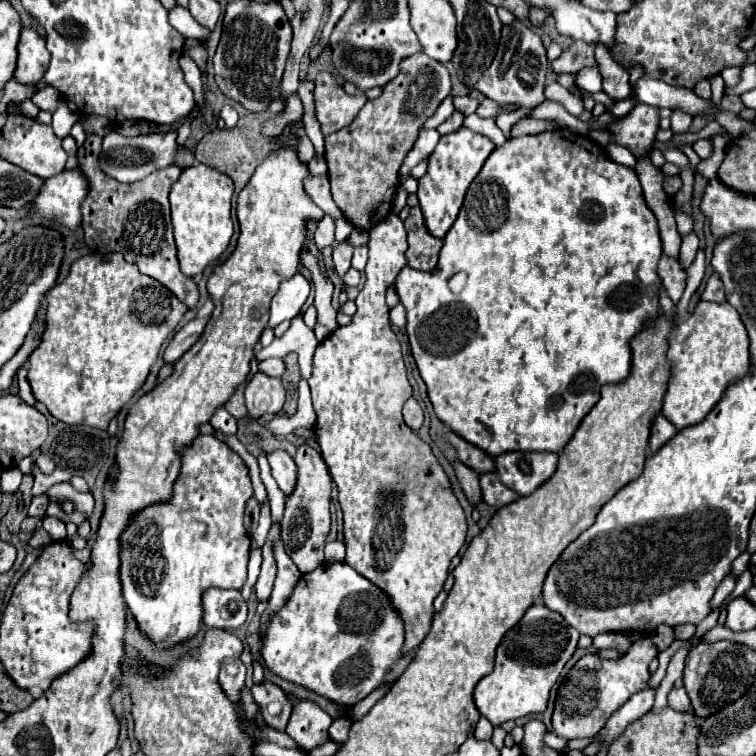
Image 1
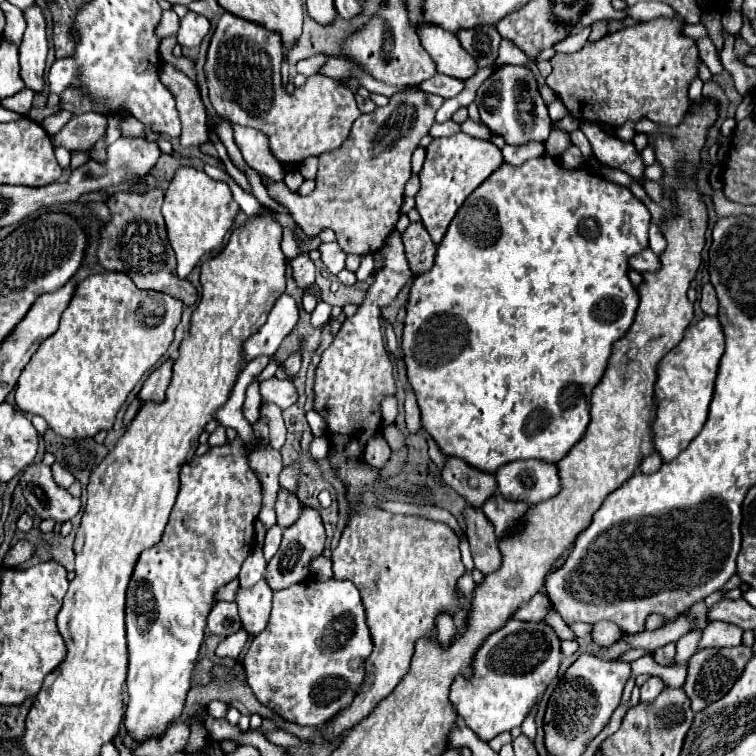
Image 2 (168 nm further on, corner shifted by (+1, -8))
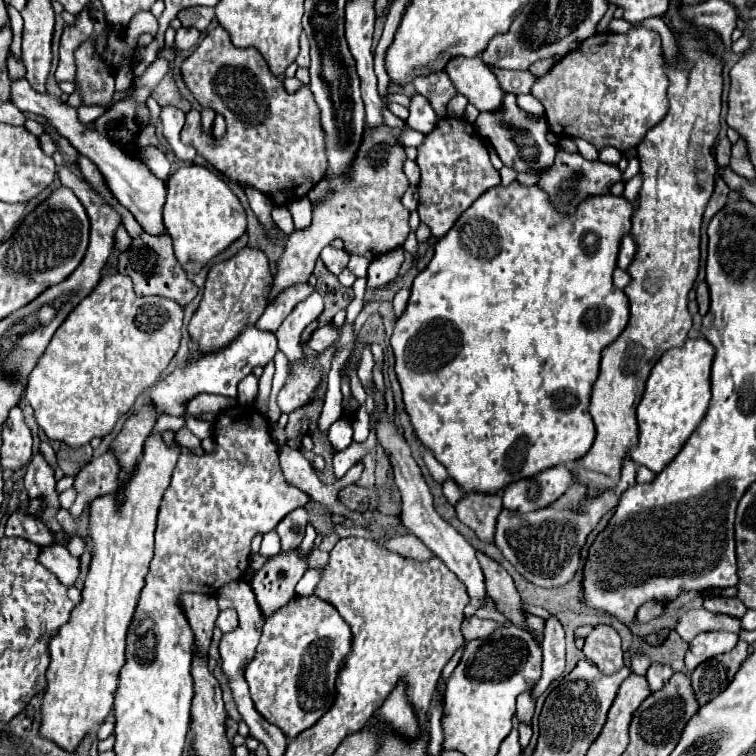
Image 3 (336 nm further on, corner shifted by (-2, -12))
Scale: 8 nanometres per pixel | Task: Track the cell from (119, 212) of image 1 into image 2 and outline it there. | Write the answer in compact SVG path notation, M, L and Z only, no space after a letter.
M152 188L146 194L114 192L108 198L112 222L104 224L104 230L100 232L98 262L106 270L128 274L138 288L158 290L178 298L186 306L194 306L198 302L196 288L188 280L180 280L176 276L176 258L166 238L166 224L160 214L162 198L164 192L158 188Z

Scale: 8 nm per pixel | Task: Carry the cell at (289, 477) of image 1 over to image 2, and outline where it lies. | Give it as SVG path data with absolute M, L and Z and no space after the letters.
M286 490L278 492L278 500L276 500L276 518L280 524L280 528L288 528L292 526L300 516L300 502L296 496L290 496Z

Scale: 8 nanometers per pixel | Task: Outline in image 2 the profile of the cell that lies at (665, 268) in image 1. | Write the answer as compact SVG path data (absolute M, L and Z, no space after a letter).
M644 248L642 252L630 256L628 264L630 264L632 270L638 270L638 272L646 272L646 270L652 270L654 272L660 266L658 264L658 256L650 248Z

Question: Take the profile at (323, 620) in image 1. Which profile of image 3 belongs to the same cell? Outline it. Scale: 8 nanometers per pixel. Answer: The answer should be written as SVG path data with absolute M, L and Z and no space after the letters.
M295 596L279 608L273 616L265 620L263 636L257 646L257 654L253 662L245 668L245 678L249 682L251 698L255 708L263 714L263 718L271 724L277 724L287 738L299 736L303 730L311 728L333 704L337 696L337 674L341 670L341 662L345 660L347 652L351 650L351 628L339 616L333 604L327 600L319 600L319 596Z

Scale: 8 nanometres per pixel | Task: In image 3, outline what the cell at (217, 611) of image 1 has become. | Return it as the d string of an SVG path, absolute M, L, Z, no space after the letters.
M223 610L223 612L219 614L219 618L217 618L217 628L219 628L223 634L235 630L235 628L237 628L237 612L235 612L235 610Z

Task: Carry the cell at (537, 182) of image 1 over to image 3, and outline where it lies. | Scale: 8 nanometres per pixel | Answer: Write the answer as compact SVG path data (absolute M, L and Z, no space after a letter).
M513 180L509 186L499 184L487 190L435 244L435 256L415 278L407 310L401 318L397 318L391 346L395 352L395 372L403 388L403 402L411 416L415 434L427 448L433 450L435 458L447 468L449 476L463 490L493 494L509 482L535 476L541 470L565 462L575 462L591 448L595 440L595 426L589 414L589 398L593 382L599 374L601 350L617 340L629 320L629 300L623 290L615 288L613 272L617 268L619 240L631 234L633 214L635 202L623 196L613 196L611 192L603 196L587 196L587 200L579 202L579 208L575 208L573 214L561 214L551 204L551 196L547 196L547 192L543 192L537 184L525 186Z

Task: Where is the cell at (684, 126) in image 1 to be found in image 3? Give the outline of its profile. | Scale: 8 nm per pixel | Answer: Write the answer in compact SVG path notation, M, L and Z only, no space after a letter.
M635 28L627 34L597 34L587 38L577 50L563 56L543 78L531 88L531 94L545 106L545 118L555 134L579 136L601 150L603 146L617 146L621 152L635 148L651 126L659 124L667 114L667 62L661 48L661 38L655 30Z

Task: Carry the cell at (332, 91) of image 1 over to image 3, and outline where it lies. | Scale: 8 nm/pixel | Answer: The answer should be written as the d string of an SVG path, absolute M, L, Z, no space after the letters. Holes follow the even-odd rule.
M223 28L211 30L197 50L181 64L183 78L197 98L197 102L203 108L211 108L213 112L225 116L227 120L227 134L223 136L223 156L205 156L207 162L211 162L217 170L221 170L225 176L233 178L239 184L251 184L257 190L265 192L275 200L275 204L289 204L291 200L297 200L299 196L307 196L307 192L325 176L327 170L327 144L325 144L325 132L321 126L319 106L315 104L315 98L311 96L308 85L294 93L289 94L283 88L283 82L277 76L271 76L267 72L267 62L255 48L235 48L231 44L231 38ZM229 140L235 140L239 144L239 150L229 148Z

